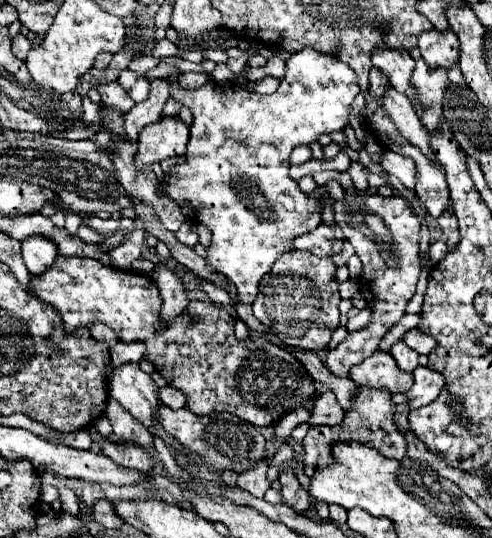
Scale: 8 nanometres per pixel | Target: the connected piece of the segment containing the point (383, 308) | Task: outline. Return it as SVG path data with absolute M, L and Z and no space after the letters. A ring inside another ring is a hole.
M345 195L345 203L335 203L335 221L341 225L345 239L355 247L363 263L361 295L373 311L369 327L349 333L335 351L327 351L325 365L337 377L347 377L351 365L361 363L373 351L391 325L395 325L405 313L407 301L417 287L417 269L413 269L413 253L419 253L419 219L411 205L403 197L379 197L379 195Z

